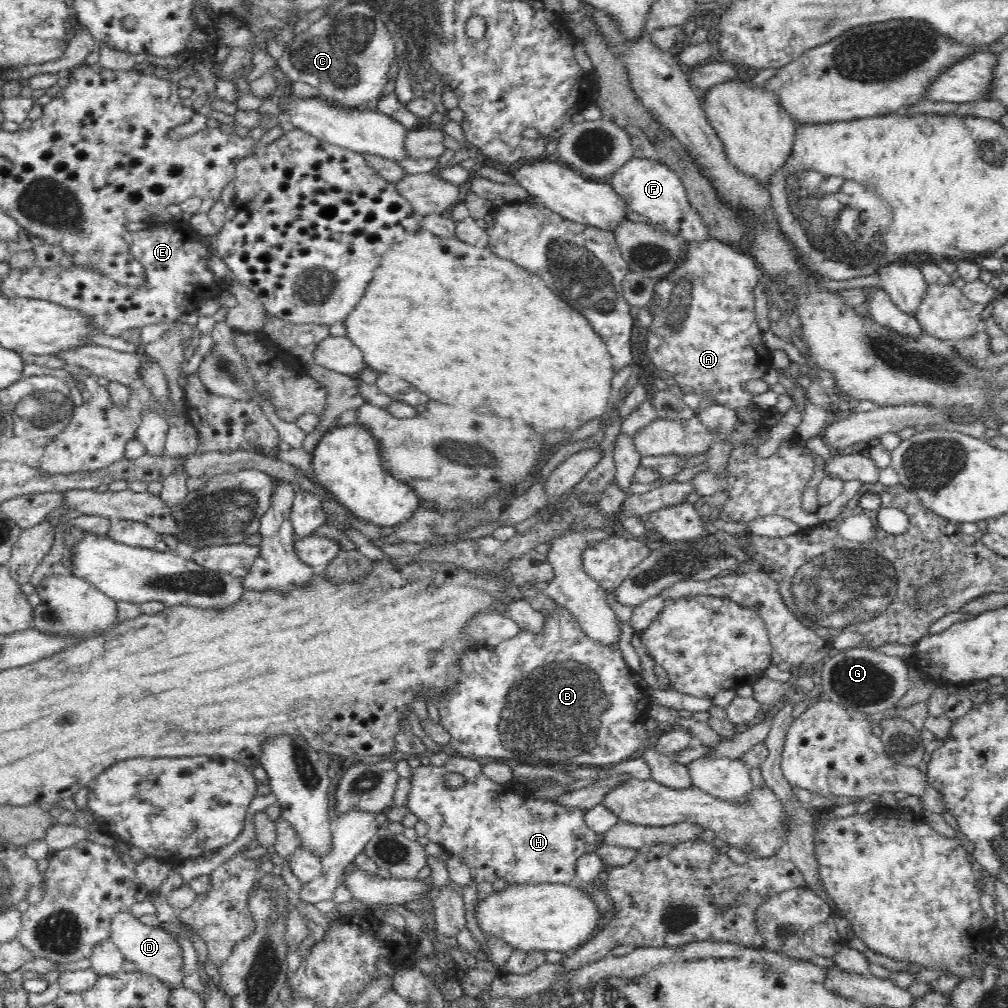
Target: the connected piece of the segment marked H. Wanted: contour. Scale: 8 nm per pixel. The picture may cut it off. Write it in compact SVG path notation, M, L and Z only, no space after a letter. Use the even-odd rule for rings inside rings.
M449 753L449 760L446 762L446 764L442 766L435 766L425 763L425 765L412 768L411 774L411 791L408 794L407 802L404 806L406 806L407 810L412 814L415 814L418 817L418 820L424 820L424 822L428 824L429 831L427 832L427 837L430 841L434 842L434 844L439 844L443 849L446 850L448 854L454 854L454 856L458 856L458 858L460 858L464 864L467 864L471 872L471 880L474 882L490 882L490 884L493 884L493 882L500 880L500 878L505 880L510 885L536 885L539 883L570 884L577 881L576 860L579 860L580 856L586 854L586 850L588 850L588 846L590 846L590 844L594 844L594 842L596 842L597 832L594 832L594 830L588 827L586 821L584 821L584 814L586 814L586 809L566 807L564 805L560 805L560 803L556 803L556 801L549 799L536 799L532 797L531 792L524 796L520 796L514 792L514 789L512 789L512 782L510 782L508 785L503 785L500 787L500 784L490 780L490 778L488 778L480 770L478 759L470 759L467 757L454 755L452 753ZM447 772L458 772L462 774L466 780L465 785L457 789L450 789L444 785L444 775Z

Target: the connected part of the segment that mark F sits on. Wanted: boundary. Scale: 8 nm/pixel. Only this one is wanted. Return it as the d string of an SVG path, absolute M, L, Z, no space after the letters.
M633 157L606 181L628 204L632 212L646 216L651 224L661 224L666 232L674 233L681 241L708 240L711 234L696 210L692 209L681 179L668 166L648 158Z

